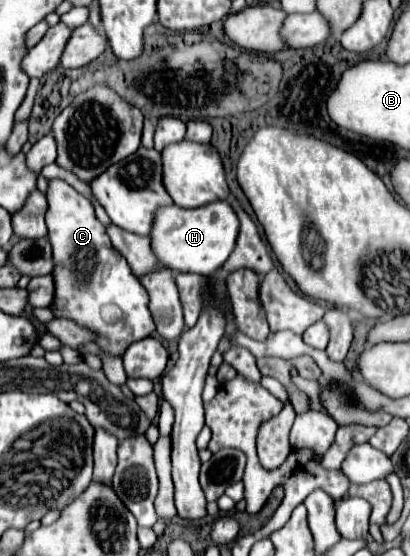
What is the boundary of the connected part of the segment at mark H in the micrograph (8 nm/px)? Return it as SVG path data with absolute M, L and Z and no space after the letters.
M216 201L196 209L182 209L176 205L160 207L156 211L154 229L150 237L152 237L154 255L164 267L170 267L174 273L190 271L210 277L232 255L236 247L238 231L240 231L240 221L234 207L228 201Z

